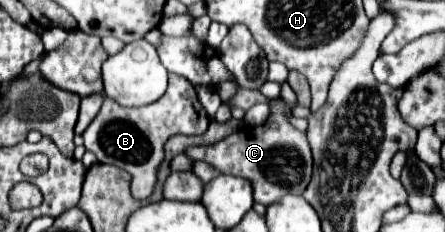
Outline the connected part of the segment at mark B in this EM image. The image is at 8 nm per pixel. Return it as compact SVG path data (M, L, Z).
M170 75L168 91L154 103L144 107L122 107L114 99L104 97L104 103L94 121L82 133L86 151L92 151L98 163L120 167L132 175L134 199L148 199L158 181L158 169L164 159L164 143L176 135L202 135L210 125L210 117L202 105L196 103L196 89L182 75Z

